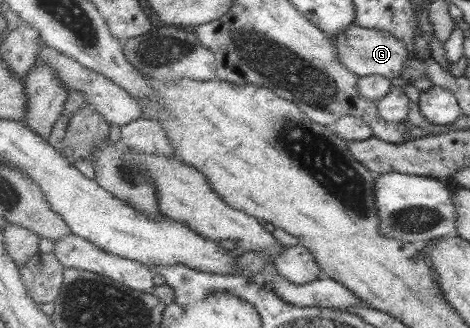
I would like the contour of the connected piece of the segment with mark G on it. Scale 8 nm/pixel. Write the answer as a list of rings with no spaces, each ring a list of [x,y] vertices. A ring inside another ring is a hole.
[[[356,22],[349,25],[333,37],[336,45],[336,53],[340,56],[340,61],[361,77],[369,75],[381,75],[385,78],[397,78],[402,76],[404,68],[411,59],[407,42],[401,42],[396,35],[386,30],[368,29],[359,26]]]

